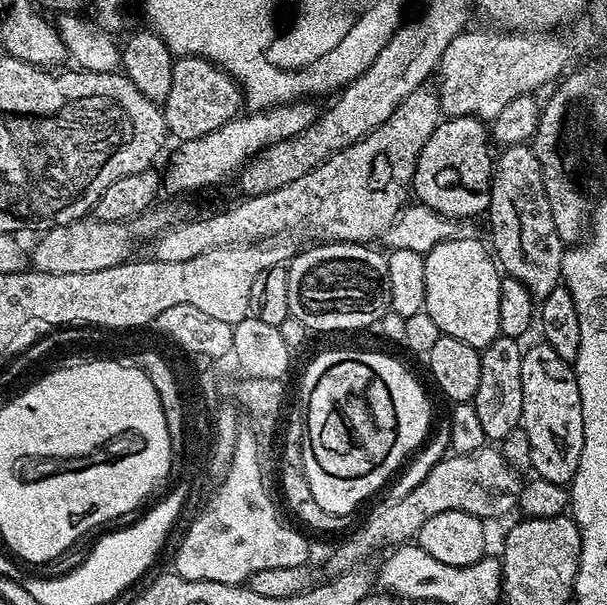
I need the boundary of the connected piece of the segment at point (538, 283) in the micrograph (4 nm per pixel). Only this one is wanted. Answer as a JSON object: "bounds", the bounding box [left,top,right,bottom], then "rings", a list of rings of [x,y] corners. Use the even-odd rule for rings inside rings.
{"bounds":[490,144,564,299],"rings":[[[529,144],[508,145],[502,153],[493,158],[490,174],[490,237],[494,240],[492,253],[500,266],[501,272],[508,277],[520,279],[524,287],[536,299],[552,295],[554,288],[562,281],[562,254],[564,243],[556,231],[556,222],[552,220],[552,207],[548,207],[548,195],[542,182],[540,159],[536,159],[533,148]]]}

